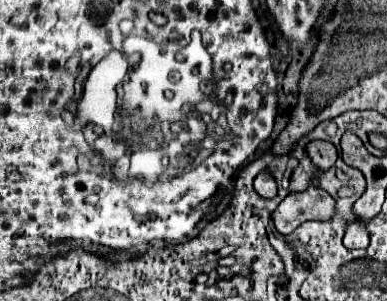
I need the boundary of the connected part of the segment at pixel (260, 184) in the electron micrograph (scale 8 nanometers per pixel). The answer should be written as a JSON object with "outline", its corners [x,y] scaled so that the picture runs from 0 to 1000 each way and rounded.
{"outline":[[[674,568],[659,588],[659,635],[685,661],[700,661],[716,648],[716,608],[695,568]]]}

